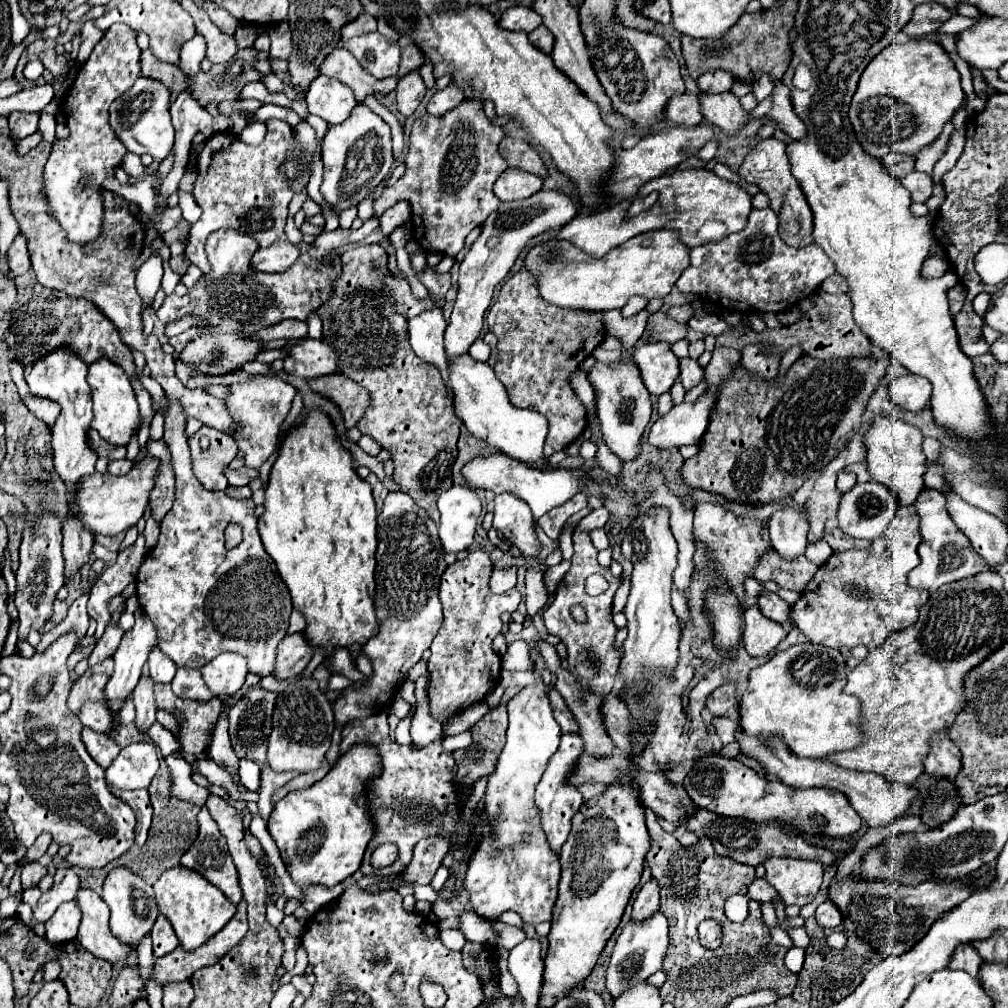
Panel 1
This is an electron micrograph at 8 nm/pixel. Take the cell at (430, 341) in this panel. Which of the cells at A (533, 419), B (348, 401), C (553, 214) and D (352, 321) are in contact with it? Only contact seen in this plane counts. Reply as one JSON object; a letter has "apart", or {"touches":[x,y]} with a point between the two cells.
{"A":{"touches":[447,369]},"B":"apart","C":{"touches":[444,341]},"D":{"touches":[419,356]}}

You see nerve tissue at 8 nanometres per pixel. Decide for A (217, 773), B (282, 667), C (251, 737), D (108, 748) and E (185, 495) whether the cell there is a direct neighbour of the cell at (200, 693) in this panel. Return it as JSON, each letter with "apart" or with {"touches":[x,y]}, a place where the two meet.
{"A":"apart","B":"apart","C":"apart","D":"apart","E":{"touches":[188,667]}}

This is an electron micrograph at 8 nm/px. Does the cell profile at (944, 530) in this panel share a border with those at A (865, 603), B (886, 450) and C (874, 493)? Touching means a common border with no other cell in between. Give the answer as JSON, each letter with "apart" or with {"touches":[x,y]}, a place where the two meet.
{"A":{"touches":[917,553]},"B":{"touches":[918,496]},"C":"apart"}

